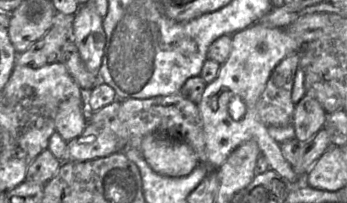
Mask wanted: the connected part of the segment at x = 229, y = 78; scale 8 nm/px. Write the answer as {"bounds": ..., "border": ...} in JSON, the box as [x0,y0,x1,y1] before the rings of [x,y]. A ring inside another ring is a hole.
{"bounds":[198,23,304,185],"border":[[[255,23],[232,35],[231,52],[220,66],[217,77],[206,85],[198,103],[205,136],[206,164],[210,169],[218,169],[243,142],[255,140],[270,169],[292,185],[304,182],[284,158],[280,144],[269,135],[268,126],[262,122],[257,111],[257,102],[273,69],[287,55],[299,53],[303,45],[289,36],[284,28],[268,27],[262,23]],[[234,95],[238,95],[246,106],[245,113],[240,119],[233,119],[228,112],[229,101]]]}

